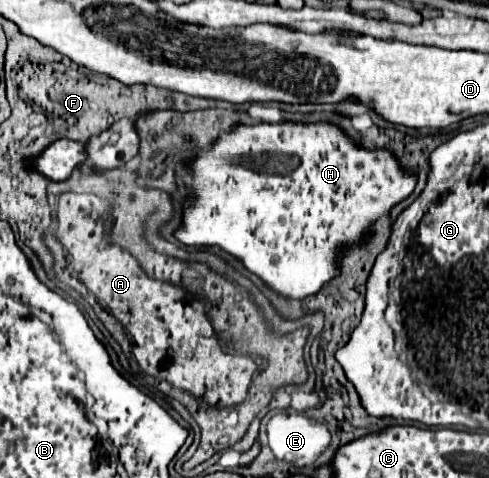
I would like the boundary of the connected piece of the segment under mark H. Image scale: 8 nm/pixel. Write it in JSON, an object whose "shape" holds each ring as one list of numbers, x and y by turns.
{"shape":[[280,122,280,124,256,124,256,126,234,126,228,134,224,134,224,136,220,136,220,142,216,142,214,144,214,148,212,150,206,150,206,152,202,152,202,156,204,156,204,164,200,166,200,168,176,168,178,164,174,164,174,172,176,180,180,182,184,182,184,185,188,189,187,200,183,204,183,217,181,226,174,232,174,236,177,240,180,240,180,243,187,246,220,246,222,250,226,250,228,254,232,254,232,256,236,256,236,258,240,258,242,262,244,262,244,266,250,270,250,272,254,272,254,274,258,274,272,290,276,290,276,292,280,292,282,296,286,296,286,298,306,298,306,296,310,296,310,294,316,294,320,288,322,288,322,284,326,284,330,278,334,278,334,276,338,276,338,260,344,256,344,252,352,246,352,244,358,244,360,242,360,236,362,234,366,234,368,232,368,228,372,228,374,226,374,222,384,214,384,212,388,212,394,204,398,204,398,202,402,202,404,198,408,198,410,194,412,194,412,190,414,190,414,186,416,186,416,176,410,176,410,174,406,174,402,168,400,168,400,164,398,164,398,160,394,158,394,154,392,152,388,152,388,150,364,150,364,148,360,148,360,146,356,146,338,126,334,126,334,124,290,124,290,122]]}

